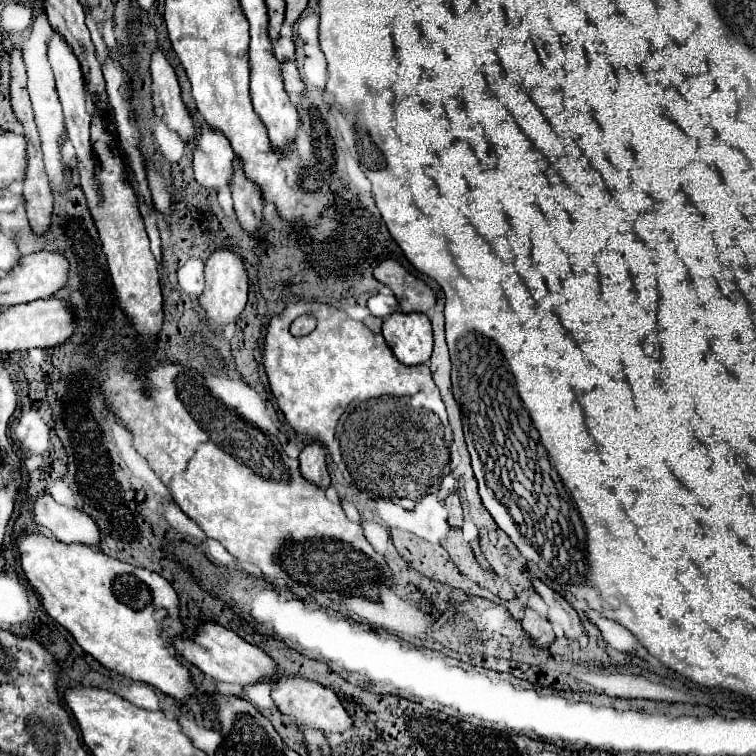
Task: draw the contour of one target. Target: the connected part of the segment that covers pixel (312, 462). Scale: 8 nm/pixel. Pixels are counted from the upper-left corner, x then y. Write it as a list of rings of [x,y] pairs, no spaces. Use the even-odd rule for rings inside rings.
[[[308,443],[302,451],[300,451],[300,471],[302,475],[312,481],[314,485],[326,489],[330,485],[330,475],[328,475],[328,467],[326,467],[326,451],[322,445],[316,443]]]

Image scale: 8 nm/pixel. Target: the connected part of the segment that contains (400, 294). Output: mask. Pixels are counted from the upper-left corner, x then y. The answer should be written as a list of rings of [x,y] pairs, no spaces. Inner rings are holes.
[[[386,259],[374,269],[374,277],[388,285],[404,313],[426,313],[434,307],[434,291],[418,277],[408,273],[396,259]]]

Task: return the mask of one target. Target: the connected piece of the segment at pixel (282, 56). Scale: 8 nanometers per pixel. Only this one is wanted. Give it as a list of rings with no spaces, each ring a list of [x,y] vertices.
[[[280,37],[274,41],[274,53],[278,61],[294,61],[294,43],[290,37]]]

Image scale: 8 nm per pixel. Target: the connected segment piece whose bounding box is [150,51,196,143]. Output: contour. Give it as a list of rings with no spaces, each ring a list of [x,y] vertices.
[[[162,51],[152,55],[152,99],[156,117],[170,129],[180,135],[182,141],[192,141],[196,137],[196,125],[182,101],[180,85],[172,65],[166,61]]]

